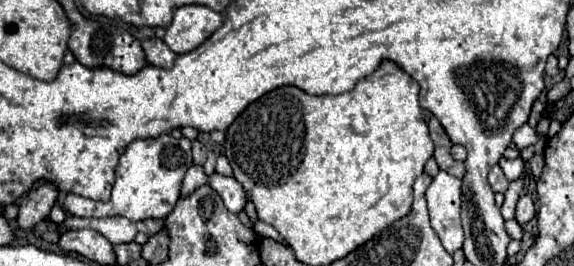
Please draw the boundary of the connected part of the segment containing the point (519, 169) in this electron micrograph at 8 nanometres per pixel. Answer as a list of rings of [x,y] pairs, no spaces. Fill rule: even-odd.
[[[502,156],[498,164],[500,164],[500,168],[504,170],[504,174],[506,174],[508,178],[510,178],[510,176],[512,176],[512,178],[514,178],[514,176],[522,176],[522,172],[524,172],[524,164],[520,162],[520,158],[518,158],[518,160],[508,160],[508,158]]]

